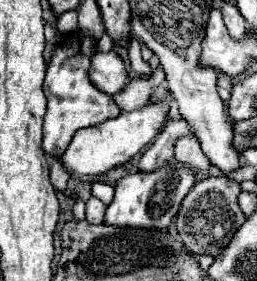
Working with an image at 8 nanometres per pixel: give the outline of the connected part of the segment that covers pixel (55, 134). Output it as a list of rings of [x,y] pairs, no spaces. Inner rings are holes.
[[[80,31],[70,33],[62,43],[54,45],[52,49],[52,57],[50,57],[46,81],[44,81],[48,109],[44,115],[44,141],[42,141],[42,149],[52,157],[60,157],[66,151],[68,143],[72,141],[72,135],[78,129],[98,125],[122,113],[120,107],[116,107],[116,101],[112,99],[112,95],[102,93],[88,77],[88,69],[96,51],[98,51],[96,39]]]

